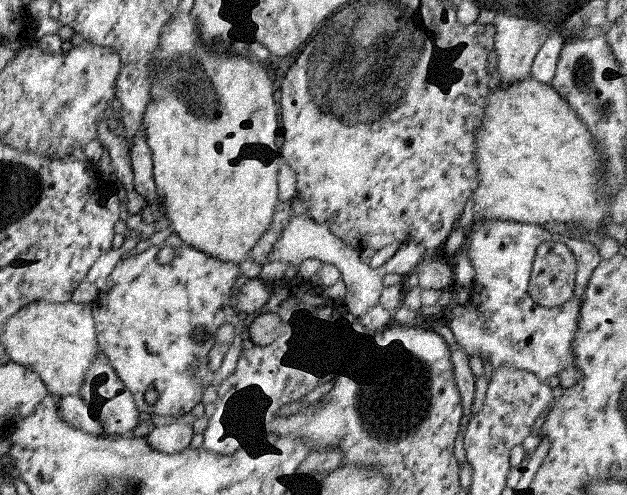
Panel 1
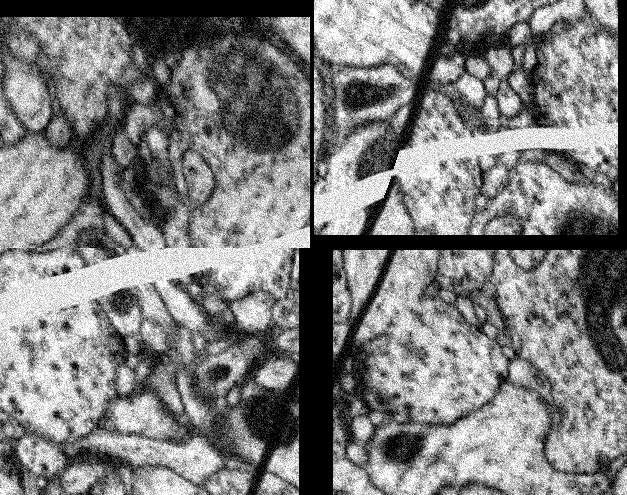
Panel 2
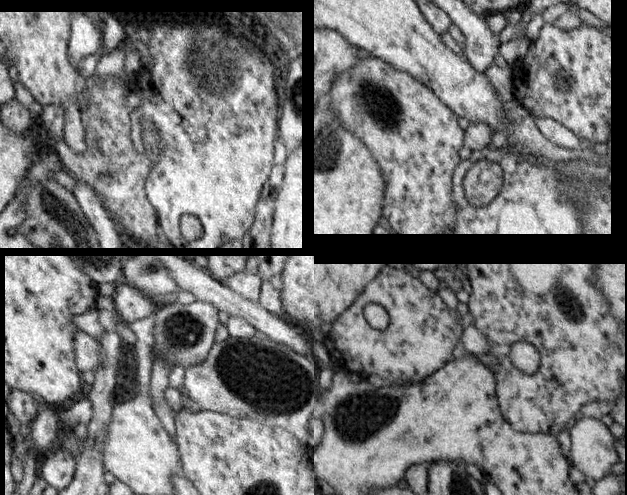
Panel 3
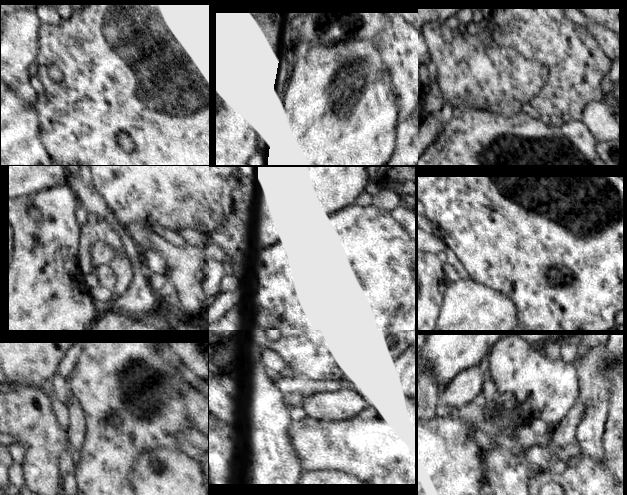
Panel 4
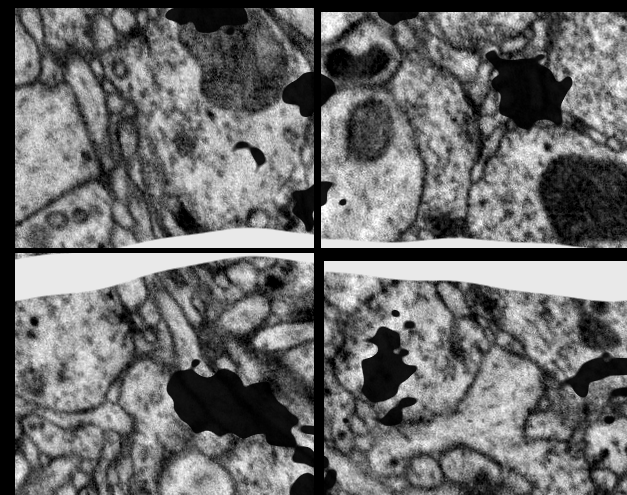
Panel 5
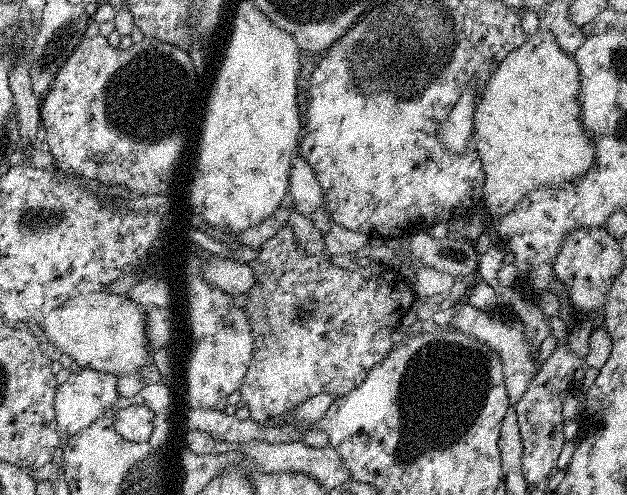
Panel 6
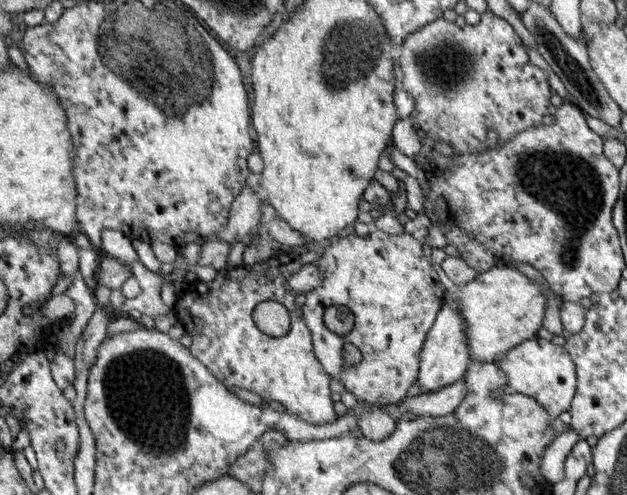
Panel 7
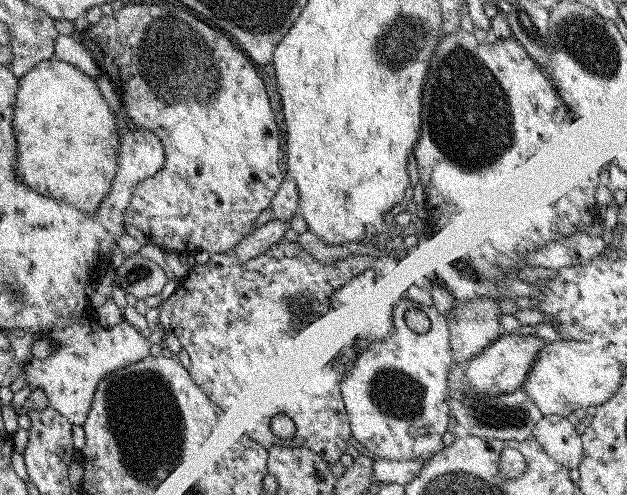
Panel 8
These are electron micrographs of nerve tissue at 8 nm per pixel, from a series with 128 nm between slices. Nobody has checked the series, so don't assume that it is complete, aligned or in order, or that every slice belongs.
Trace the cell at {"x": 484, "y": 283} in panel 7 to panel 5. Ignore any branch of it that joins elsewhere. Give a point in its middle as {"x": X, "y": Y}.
{"x": 492, "y": 418}

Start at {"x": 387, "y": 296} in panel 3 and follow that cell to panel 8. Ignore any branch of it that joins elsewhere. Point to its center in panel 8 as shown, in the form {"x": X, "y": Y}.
{"x": 397, "y": 398}

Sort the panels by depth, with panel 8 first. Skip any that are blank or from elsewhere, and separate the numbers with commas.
8, 6, 7, 1, 4, 5, 2, 3

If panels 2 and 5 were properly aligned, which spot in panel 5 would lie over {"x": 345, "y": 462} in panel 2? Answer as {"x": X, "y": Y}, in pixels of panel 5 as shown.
{"x": 334, "y": 449}

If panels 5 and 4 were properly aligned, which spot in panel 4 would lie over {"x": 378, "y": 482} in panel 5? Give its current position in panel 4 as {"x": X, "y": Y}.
{"x": 286, "y": 421}

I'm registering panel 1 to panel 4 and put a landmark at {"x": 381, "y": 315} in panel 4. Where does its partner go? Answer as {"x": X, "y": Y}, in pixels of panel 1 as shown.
{"x": 161, "y": 355}

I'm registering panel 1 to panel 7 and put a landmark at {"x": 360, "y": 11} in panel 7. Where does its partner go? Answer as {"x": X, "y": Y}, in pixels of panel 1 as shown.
{"x": 161, "y": 25}

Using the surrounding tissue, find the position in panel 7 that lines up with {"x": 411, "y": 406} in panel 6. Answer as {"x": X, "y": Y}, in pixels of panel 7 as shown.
{"x": 176, "y": 412}

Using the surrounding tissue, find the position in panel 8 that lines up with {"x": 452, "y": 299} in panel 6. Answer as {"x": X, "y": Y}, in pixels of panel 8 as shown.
{"x": 136, "y": 323}

